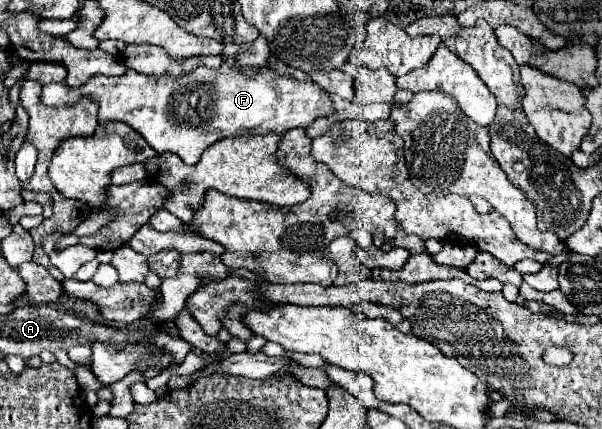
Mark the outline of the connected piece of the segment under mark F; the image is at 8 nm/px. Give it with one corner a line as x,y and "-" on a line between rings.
232,59
222,63
218,71
198,67
184,77
148,77
128,69
122,77
96,75
76,89
64,83
42,87
42,105
48,107
72,105
82,97
98,103
102,125
122,121
134,127
156,153
176,153
188,165
198,163
202,151
220,139
266,133
282,135
294,127
308,127
316,117
332,115
332,101
320,85
278,75
268,67
250,79
238,67
232,67

